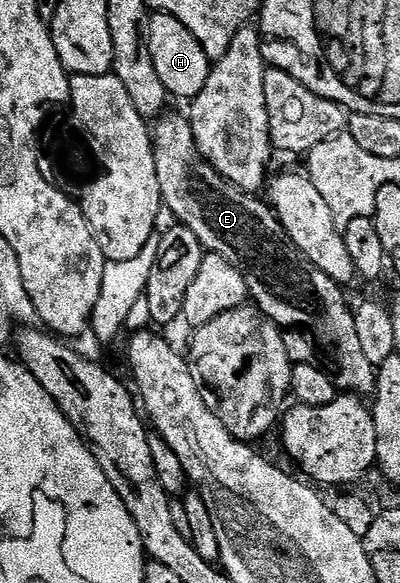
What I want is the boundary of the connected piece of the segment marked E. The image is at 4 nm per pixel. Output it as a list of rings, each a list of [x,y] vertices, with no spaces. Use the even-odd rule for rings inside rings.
[[[161,115],[150,128],[163,207],[167,211],[169,208],[180,219],[177,221],[183,227],[194,230],[198,242],[211,255],[226,258],[239,270],[242,278],[246,278],[249,297],[264,315],[279,324],[281,329],[304,329],[310,333],[319,351],[323,355],[324,352],[328,355],[327,367],[341,393],[355,394],[361,398],[371,397],[376,390],[377,365],[372,364],[370,358],[366,358],[366,354],[362,351],[358,330],[354,326],[356,313],[353,305],[351,303],[348,305],[348,300],[344,297],[345,289],[326,274],[322,274],[322,270],[318,270],[318,266],[314,266],[314,262],[310,262],[310,258],[306,258],[306,254],[302,254],[302,250],[294,246],[282,222],[272,211],[271,203],[263,199],[260,201],[259,195],[244,192],[238,186],[234,186],[225,176],[218,174],[214,166],[208,164],[208,161],[200,155],[198,146],[194,142],[192,121],[187,115],[168,115]]]

